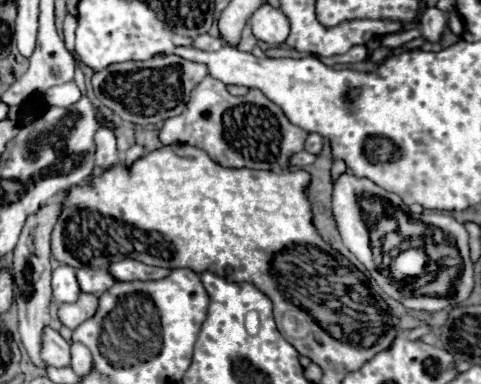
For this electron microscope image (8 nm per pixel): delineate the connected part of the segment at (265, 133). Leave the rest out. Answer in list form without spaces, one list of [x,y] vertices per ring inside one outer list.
[[[206,76],[194,86],[186,110],[168,118],[160,130],[162,144],[190,144],[204,150],[220,166],[254,170],[288,168],[288,158],[302,150],[304,136],[308,134],[290,124],[284,112],[260,90],[250,88],[246,96],[232,96],[226,86],[212,76]]]

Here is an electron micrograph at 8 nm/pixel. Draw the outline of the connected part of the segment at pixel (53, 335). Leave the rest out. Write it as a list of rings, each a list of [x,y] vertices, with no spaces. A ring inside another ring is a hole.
[[[50,326],[44,328],[42,332],[42,342],[40,342],[40,356],[46,364],[52,366],[68,366],[70,362],[70,344]]]

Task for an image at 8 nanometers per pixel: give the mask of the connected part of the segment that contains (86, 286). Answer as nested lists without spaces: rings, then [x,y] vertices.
[[[82,268],[76,274],[78,274],[78,284],[80,284],[82,292],[90,292],[90,294],[96,294],[96,296],[106,292],[116,282],[108,270]]]

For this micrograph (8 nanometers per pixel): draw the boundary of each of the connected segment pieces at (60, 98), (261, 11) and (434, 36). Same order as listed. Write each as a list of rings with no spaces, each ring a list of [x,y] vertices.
[[[52,86],[48,88],[48,92],[44,92],[44,100],[50,106],[60,106],[60,108],[68,108],[76,104],[80,98],[82,92],[78,86]]]
[[[268,4],[260,6],[252,14],[250,24],[252,24],[252,34],[258,40],[262,40],[262,42],[266,42],[270,46],[284,44],[286,38],[288,38],[288,34],[290,34],[288,18],[280,10],[276,10],[276,8],[268,6]]]
[[[426,6],[424,8],[424,14],[420,18],[420,30],[422,30],[422,36],[428,40],[428,42],[438,42],[440,40],[440,34],[446,26],[446,14],[442,10],[438,10],[436,6]]]

